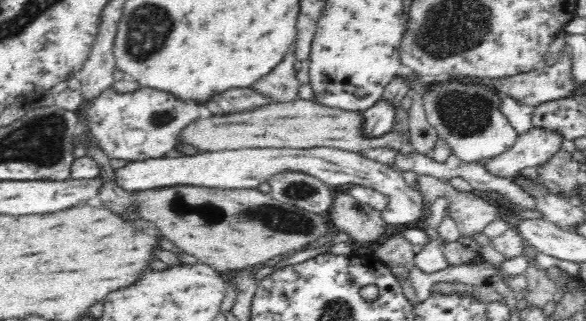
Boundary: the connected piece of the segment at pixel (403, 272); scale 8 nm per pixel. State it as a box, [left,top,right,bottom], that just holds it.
[372,235,414,281]

